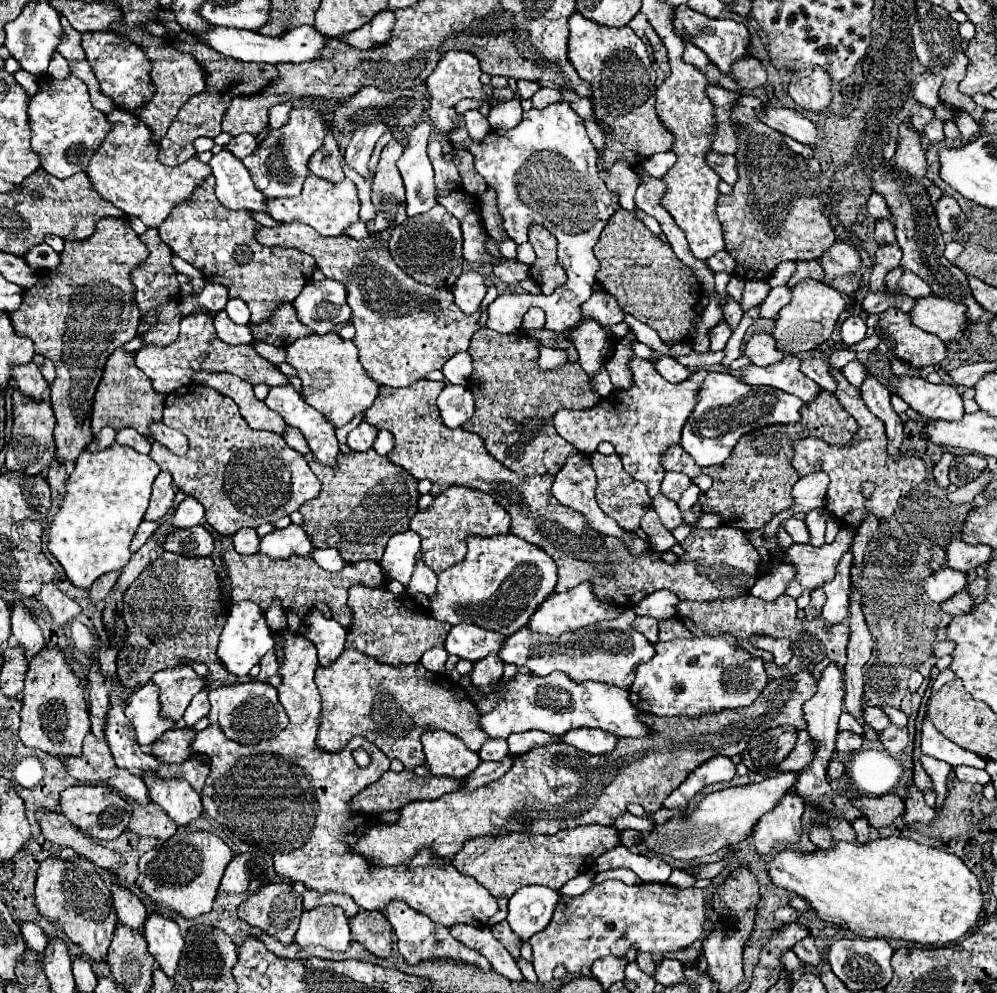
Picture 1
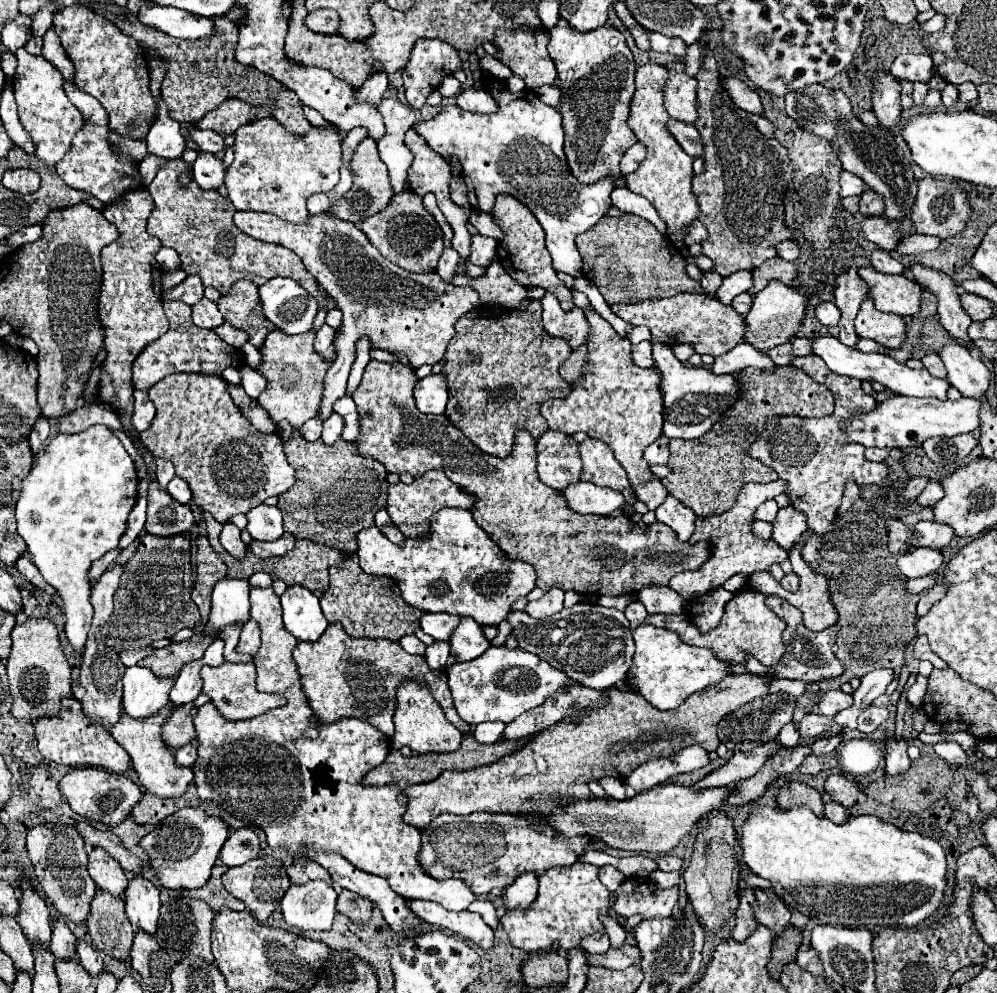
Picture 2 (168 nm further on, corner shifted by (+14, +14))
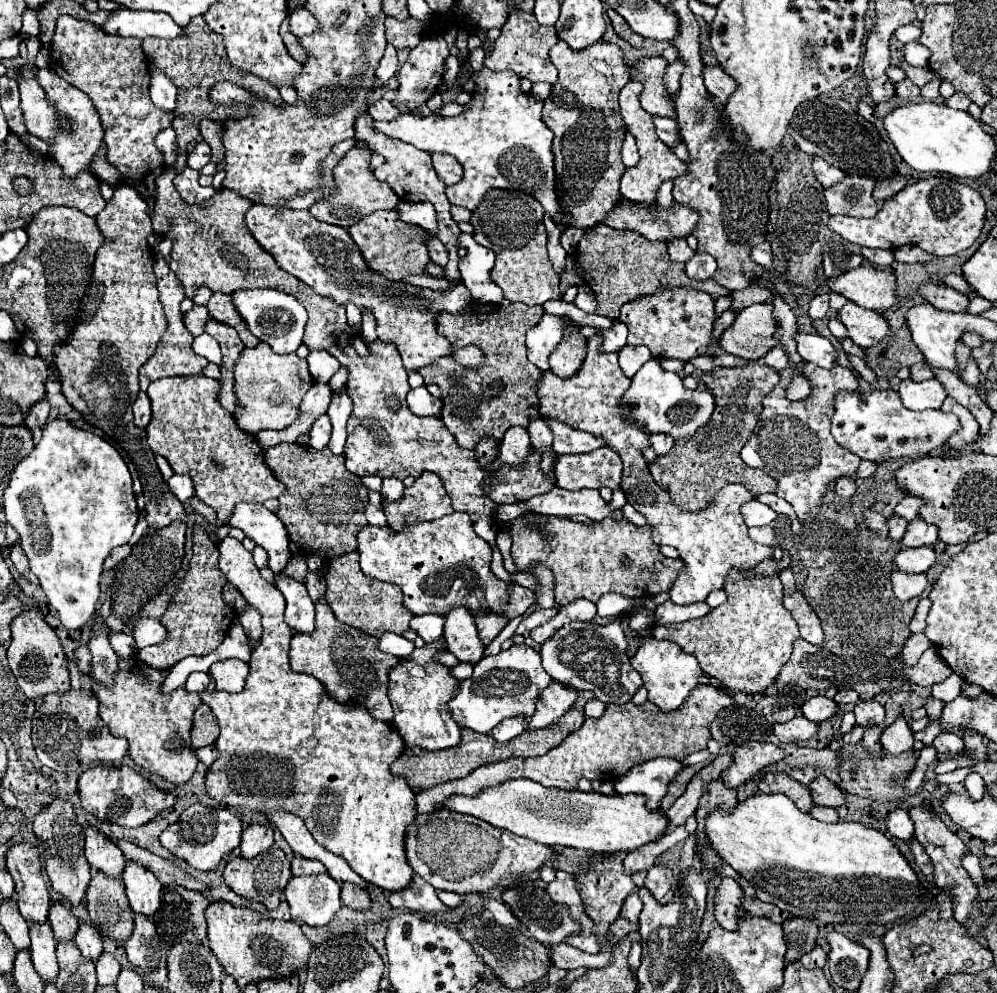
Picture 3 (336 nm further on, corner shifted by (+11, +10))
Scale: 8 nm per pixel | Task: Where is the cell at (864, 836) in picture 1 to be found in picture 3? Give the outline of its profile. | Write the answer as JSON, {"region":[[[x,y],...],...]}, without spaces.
{"region":[[[815,807],[811,811],[811,817],[819,819],[819,821],[827,821],[827,823],[837,823],[839,817],[837,817],[837,811],[831,809],[831,807]]]}

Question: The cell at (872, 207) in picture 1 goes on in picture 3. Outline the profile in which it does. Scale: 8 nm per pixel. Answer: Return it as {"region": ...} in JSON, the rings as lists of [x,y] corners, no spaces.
{"region":[[[815,157],[815,161],[813,161],[813,171],[815,171],[815,177],[821,181],[821,185],[823,185],[825,189],[829,189],[831,185],[835,185],[837,181],[843,181],[843,177],[845,177],[845,173],[843,173],[841,169],[829,165],[829,163],[827,163],[825,159],[821,159],[821,157]]]}

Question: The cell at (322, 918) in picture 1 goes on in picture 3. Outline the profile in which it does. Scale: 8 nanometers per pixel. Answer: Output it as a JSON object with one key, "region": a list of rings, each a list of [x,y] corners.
{"region":[[[325,875],[293,877],[285,887],[285,899],[295,921],[311,927],[329,925],[339,911],[339,883]]]}

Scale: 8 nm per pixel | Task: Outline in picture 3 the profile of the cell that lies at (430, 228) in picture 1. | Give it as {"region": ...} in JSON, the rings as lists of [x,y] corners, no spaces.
{"region":[[[393,209],[393,211],[375,211],[367,217],[363,217],[359,223],[351,225],[349,227],[349,235],[353,237],[353,241],[357,243],[357,247],[361,249],[367,265],[379,273],[383,273],[387,279],[393,279],[393,281],[401,281],[405,277],[411,277],[411,275],[423,275],[425,273],[425,267],[431,263],[431,257],[429,257],[429,249],[427,249],[427,241],[429,241],[429,233],[425,229],[419,229],[417,225],[407,225],[401,217],[399,217],[399,211]]]}

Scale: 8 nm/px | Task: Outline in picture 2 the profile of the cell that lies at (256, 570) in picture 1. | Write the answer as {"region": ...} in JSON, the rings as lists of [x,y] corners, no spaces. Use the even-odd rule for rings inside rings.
{"region":[[[202,513],[204,515],[204,521],[206,521],[206,529],[208,529],[208,541],[212,545],[214,551],[218,551],[218,555],[224,559],[224,563],[228,565],[228,577],[240,577],[240,579],[250,579],[252,573],[256,571],[264,571],[264,573],[270,573],[272,577],[276,579],[282,579],[286,585],[302,585],[310,591],[324,591],[328,587],[328,569],[334,565],[334,561],[342,561],[344,559],[344,553],[338,551],[338,549],[332,549],[332,547],[326,547],[326,545],[320,545],[320,543],[314,543],[314,541],[296,541],[296,547],[282,555],[282,557],[270,557],[270,559],[258,559],[254,557],[250,551],[246,551],[246,559],[244,561],[236,561],[232,557],[228,557],[228,553],[224,553],[220,541],[218,541],[218,535],[222,531],[222,525],[210,515],[210,513]],[[336,553],[340,553],[340,557],[336,557]]]}

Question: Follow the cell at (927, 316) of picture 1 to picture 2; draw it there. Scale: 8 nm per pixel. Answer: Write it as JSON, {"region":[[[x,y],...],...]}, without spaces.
{"region":[[[860,267],[860,279],[868,287],[868,297],[878,311],[910,317],[920,311],[920,285],[904,275],[880,273],[874,267]]]}

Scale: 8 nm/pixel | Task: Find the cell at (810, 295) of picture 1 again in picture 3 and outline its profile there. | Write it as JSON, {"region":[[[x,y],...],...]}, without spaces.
{"region":[[[771,303],[749,305],[737,315],[735,323],[723,331],[719,345],[727,353],[743,359],[765,357],[777,345],[773,335],[779,325],[773,311],[775,307]]]}

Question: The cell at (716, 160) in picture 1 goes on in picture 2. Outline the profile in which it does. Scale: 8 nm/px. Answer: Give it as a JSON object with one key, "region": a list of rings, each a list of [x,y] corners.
{"region":[[[668,119],[666,123],[668,131],[672,137],[676,137],[678,145],[690,155],[690,157],[702,157],[704,149],[700,145],[700,135],[696,131],[694,125],[688,125],[684,121],[676,121],[676,119]]]}

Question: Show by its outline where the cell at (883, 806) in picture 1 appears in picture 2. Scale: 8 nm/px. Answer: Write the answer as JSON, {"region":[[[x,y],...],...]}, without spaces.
{"region":[[[830,775],[824,783],[824,791],[826,791],[828,799],[832,799],[844,807],[852,807],[856,803],[860,787],[856,781],[850,781],[842,775]]]}

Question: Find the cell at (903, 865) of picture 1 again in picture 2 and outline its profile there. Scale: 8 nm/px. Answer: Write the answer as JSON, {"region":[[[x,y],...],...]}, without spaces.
{"region":[[[800,805],[800,807],[790,807],[790,809],[780,809],[780,807],[752,807],[748,819],[742,825],[742,839],[740,839],[740,847],[742,847],[742,861],[750,867],[752,873],[756,873],[758,877],[764,877],[772,883],[772,889],[778,893],[778,897],[784,899],[786,905],[794,907],[796,911],[804,913],[804,909],[808,909],[808,915],[816,919],[816,913],[812,913],[812,909],[840,909],[840,905],[848,905],[848,927],[870,927],[870,925],[880,925],[880,927],[916,927],[922,921],[926,921],[926,917],[930,917],[942,903],[944,897],[944,887],[946,887],[946,857],[942,847],[928,837],[922,837],[918,833],[908,833],[898,829],[896,825],[884,823],[882,819],[874,817],[874,815],[860,815],[860,817],[852,817],[842,825],[836,825],[832,821],[828,821],[826,817],[818,817],[814,815],[808,807]]]}

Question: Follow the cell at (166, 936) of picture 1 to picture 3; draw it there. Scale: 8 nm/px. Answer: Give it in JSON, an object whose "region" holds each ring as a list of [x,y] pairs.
{"region":[[[127,863],[123,869],[123,883],[125,883],[129,905],[131,905],[133,913],[151,917],[159,909],[159,905],[161,905],[161,883],[155,881],[155,875],[149,869],[141,867],[139,863]]]}

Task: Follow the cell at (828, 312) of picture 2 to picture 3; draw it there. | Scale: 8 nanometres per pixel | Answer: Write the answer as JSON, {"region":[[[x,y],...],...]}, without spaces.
{"region":[[[817,295],[817,297],[811,301],[809,317],[811,317],[811,319],[825,319],[827,313],[829,313],[829,295]]]}

